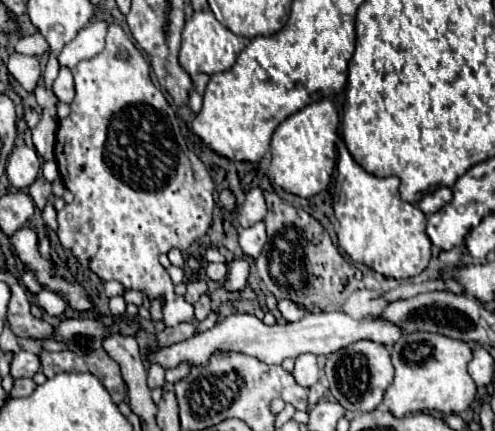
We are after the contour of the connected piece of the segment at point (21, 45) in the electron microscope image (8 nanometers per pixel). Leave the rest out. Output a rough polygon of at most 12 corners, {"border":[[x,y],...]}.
{"border":[[40,32],[22,36],[16,52],[39,56],[48,50]]}

